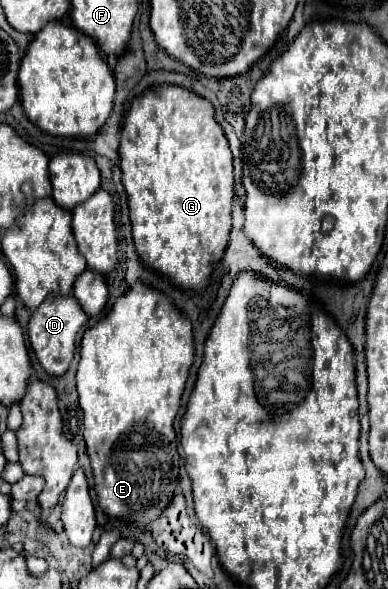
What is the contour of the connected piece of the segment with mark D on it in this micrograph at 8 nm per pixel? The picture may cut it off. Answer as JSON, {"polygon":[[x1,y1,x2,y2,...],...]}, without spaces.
{"polygon":[[67,295,67,297,49,297,49,301,43,301,31,315,29,319,29,339,31,339,31,347,41,363,41,367,53,375,53,377,61,377,75,355,75,341,77,341,77,333,83,327,83,323,87,321,87,315,83,313,83,309,77,305,77,299]]}

